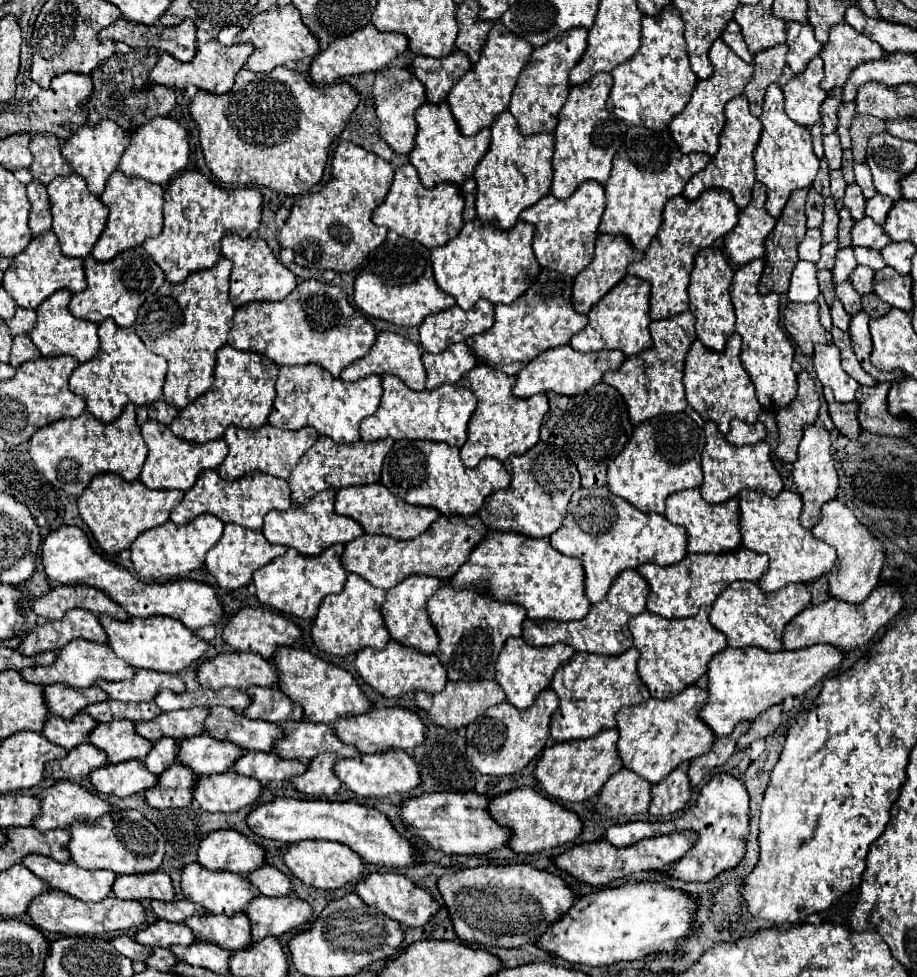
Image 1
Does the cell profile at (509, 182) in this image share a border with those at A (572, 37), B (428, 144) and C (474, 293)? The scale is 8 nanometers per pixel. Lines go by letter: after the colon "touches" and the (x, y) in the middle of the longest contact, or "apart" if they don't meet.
A: touches (521, 131)
B: touches (485, 153)
C: touches (494, 226)

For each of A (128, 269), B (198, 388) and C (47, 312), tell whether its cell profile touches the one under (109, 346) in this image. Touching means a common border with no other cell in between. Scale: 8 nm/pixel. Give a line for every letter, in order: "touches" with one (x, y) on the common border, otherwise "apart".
A: touches (115, 323)
B: touches (154, 353)
C: touches (98, 348)

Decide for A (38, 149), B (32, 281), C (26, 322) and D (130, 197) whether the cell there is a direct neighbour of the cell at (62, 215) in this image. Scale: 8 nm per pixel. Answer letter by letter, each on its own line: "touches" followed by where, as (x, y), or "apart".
A: touches (60, 176)
B: touches (60, 248)
C: apart
D: touches (104, 224)

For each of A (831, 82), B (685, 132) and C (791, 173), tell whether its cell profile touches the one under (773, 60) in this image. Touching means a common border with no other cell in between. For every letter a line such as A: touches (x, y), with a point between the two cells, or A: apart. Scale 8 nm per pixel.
A: apart
B: touches (750, 78)
C: touches (764, 96)

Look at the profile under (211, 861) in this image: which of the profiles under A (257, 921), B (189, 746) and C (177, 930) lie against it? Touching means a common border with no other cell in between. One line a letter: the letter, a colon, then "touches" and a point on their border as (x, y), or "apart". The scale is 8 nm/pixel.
A: apart
B: apart
C: apart

